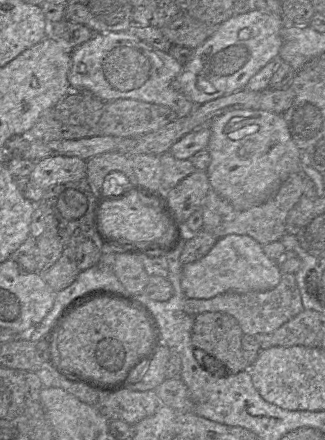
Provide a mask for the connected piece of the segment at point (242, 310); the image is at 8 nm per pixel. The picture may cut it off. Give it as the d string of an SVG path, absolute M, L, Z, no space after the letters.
M282 273L277 286L267 291L248 293L226 292L210 299L185 299L183 311L191 316L204 312L221 312L232 316L243 334L272 334L284 323L304 310L294 273Z

